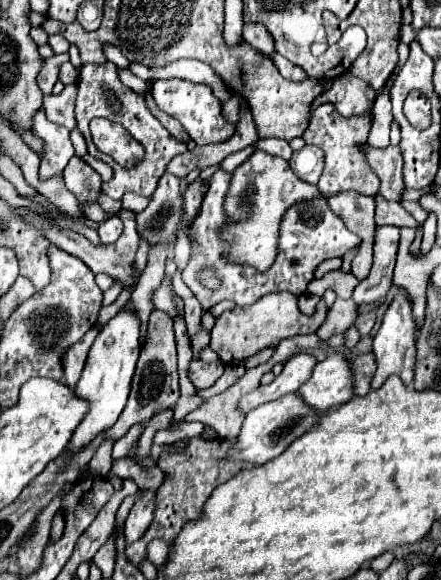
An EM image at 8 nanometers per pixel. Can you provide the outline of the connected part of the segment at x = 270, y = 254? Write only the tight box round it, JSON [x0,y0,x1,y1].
[223,151,321,272]

